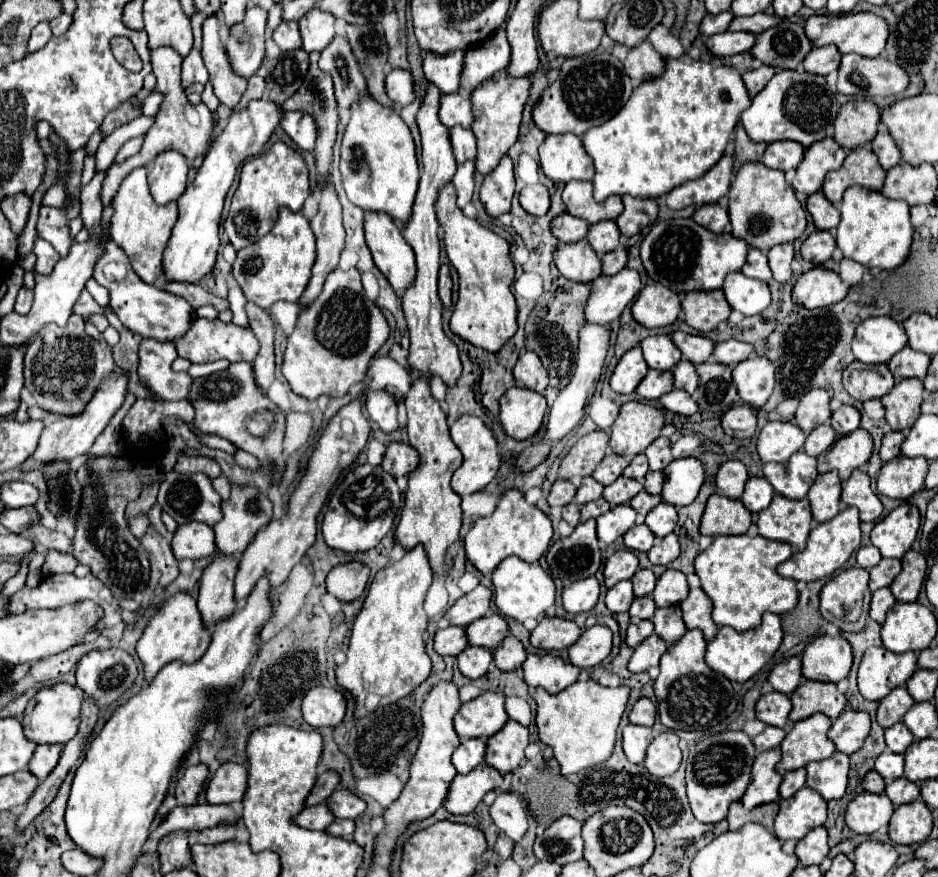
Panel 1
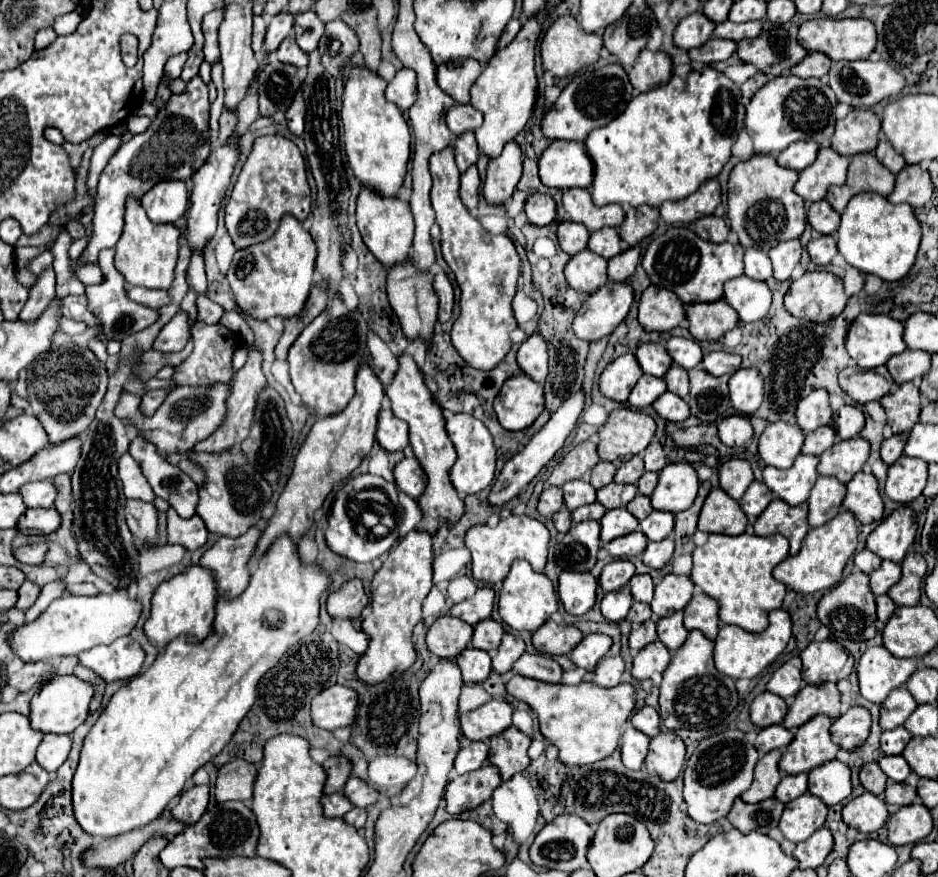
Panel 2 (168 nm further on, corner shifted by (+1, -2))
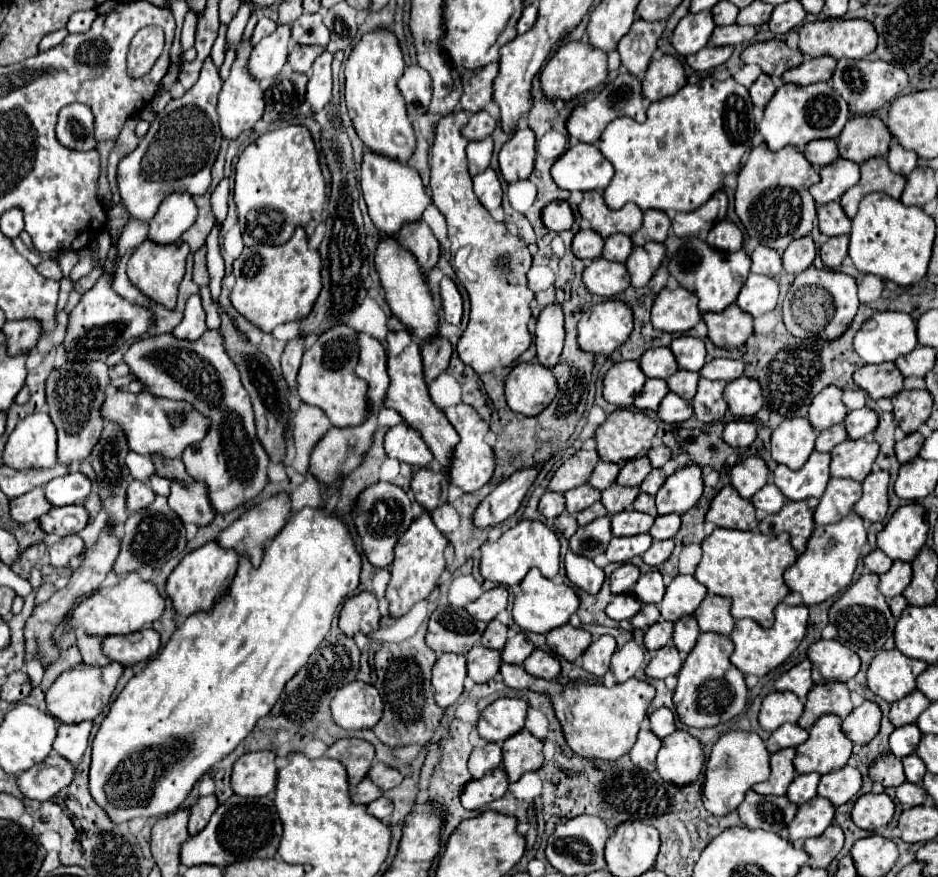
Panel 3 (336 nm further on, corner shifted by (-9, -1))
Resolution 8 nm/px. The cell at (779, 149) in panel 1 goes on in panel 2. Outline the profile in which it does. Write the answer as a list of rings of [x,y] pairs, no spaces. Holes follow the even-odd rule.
[[[811,140],[795,142],[795,144],[787,146],[787,150],[783,150],[783,152],[777,154],[777,164],[801,172],[811,162],[815,162],[817,152],[819,152],[819,144],[817,142],[811,142]]]

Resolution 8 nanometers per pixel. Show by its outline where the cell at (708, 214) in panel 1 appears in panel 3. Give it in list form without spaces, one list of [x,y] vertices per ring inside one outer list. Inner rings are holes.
[[[723,219],[723,221],[715,223],[713,229],[709,231],[707,243],[713,245],[713,249],[721,249],[721,251],[733,253],[733,251],[741,249],[743,235],[741,235],[741,229],[735,223]]]

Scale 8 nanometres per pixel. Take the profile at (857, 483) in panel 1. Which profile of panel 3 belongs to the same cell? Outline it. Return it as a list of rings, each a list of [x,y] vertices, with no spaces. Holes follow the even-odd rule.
[[[869,473],[863,481],[863,495],[855,503],[855,513],[859,513],[865,521],[883,521],[887,515],[887,485],[889,473]]]

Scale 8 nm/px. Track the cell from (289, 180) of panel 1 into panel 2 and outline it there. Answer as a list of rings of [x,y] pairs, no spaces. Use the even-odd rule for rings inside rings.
[[[261,136],[253,142],[251,154],[245,160],[229,202],[225,206],[225,224],[237,248],[247,248],[269,240],[283,214],[293,214],[297,220],[305,220],[311,214],[311,194],[307,184],[305,160],[299,148],[279,136]]]

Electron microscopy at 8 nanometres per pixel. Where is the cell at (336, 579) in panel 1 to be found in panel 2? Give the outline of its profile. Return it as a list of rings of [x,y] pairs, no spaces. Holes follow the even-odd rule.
[[[361,580],[345,582],[337,592],[331,592],[327,598],[327,612],[331,618],[353,620],[369,604]]]

